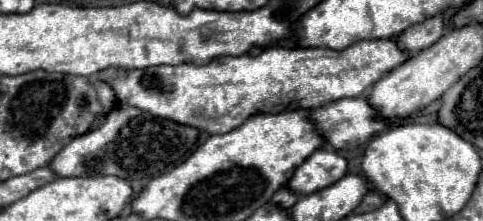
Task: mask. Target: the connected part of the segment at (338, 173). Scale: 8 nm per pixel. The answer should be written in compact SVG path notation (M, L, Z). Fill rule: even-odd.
M326 148L314 150L288 178L290 190L296 194L312 194L314 190L322 190L322 186L332 186L346 174L346 160Z

